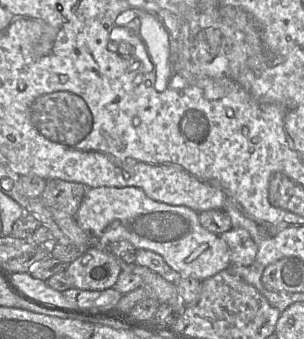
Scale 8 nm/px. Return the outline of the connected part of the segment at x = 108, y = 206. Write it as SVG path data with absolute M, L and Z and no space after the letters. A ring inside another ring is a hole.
M138 187L88 188L75 219L82 230L98 238L100 246L127 240L137 250L150 250L161 255L178 277L191 277L202 282L231 265L228 245L220 235L214 234L201 226L198 212L186 206L174 206L155 201Z

